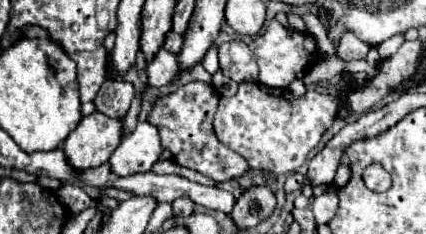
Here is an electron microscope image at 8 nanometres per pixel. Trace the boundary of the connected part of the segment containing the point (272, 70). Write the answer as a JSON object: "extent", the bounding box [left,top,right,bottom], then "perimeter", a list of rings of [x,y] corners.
{"extent":[249,21,317,89],"perimeter":[[[271,21],[269,27],[257,35],[251,43],[249,43],[251,51],[257,57],[257,65],[259,65],[259,81],[269,85],[269,87],[279,87],[285,89],[289,87],[289,83],[295,77],[301,77],[307,71],[307,65],[311,59],[317,59],[317,43],[311,35],[299,33],[299,31],[287,31],[283,29],[283,25],[279,21]]]}

